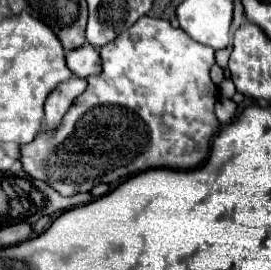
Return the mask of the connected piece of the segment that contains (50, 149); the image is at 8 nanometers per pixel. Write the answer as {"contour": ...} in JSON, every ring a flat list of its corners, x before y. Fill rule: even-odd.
{"contour":[[141,17,113,43,103,45,99,53,103,71,87,79,87,89,73,101,61,125,55,131,43,129,31,143,19,147,23,169,49,183,61,195,75,195,87,193,99,183,115,185,153,167,195,169,203,165,209,153,209,141,219,131,219,121,213,113,219,91,209,77,215,51,193,41,183,29,171,27,167,19]]}

